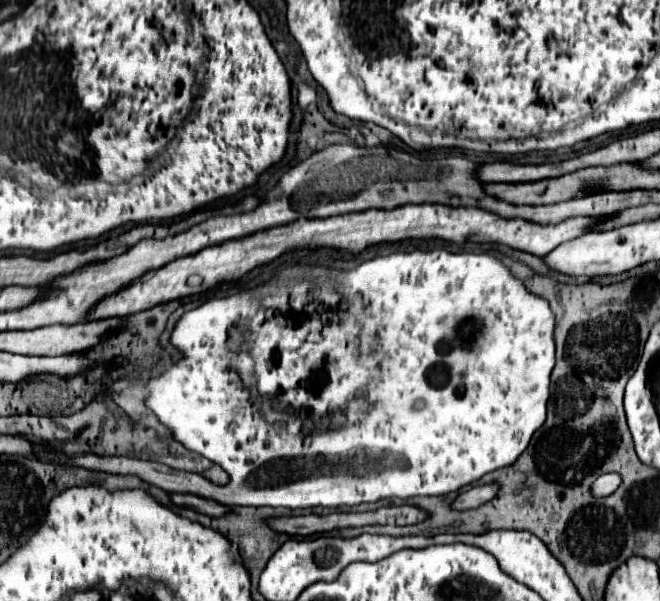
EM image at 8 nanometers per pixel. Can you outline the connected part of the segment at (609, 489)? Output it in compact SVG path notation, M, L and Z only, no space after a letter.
M602 474L602 476L598 476L598 480L592 484L592 494L594 496L610 496L616 488L618 488L618 482L620 482L620 478L618 478L618 474Z

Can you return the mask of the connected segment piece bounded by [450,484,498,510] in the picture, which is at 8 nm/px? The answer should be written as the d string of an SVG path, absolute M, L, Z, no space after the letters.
M484 484L484 486L476 486L464 494L460 494L450 506L454 510L472 510L472 508L478 508L482 506L484 502L488 502L490 498L494 498L496 494L496 484Z

